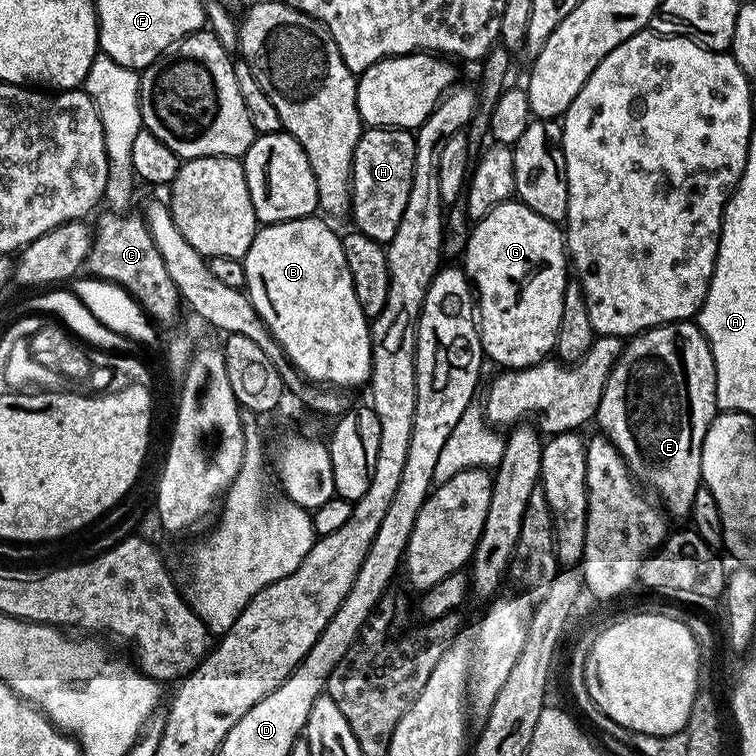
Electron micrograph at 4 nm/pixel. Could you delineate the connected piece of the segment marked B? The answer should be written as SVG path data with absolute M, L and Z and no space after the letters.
M313 214L290 222L260 226L243 258L244 288L260 320L284 351L284 357L305 381L349 390L371 381L372 334L369 317L365 316L362 306L358 306L358 294L354 294L346 254L342 254L342 239L327 223L331 224Z

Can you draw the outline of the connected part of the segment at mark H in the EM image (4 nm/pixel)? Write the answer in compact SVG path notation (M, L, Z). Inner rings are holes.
M368 128L361 131L360 141L354 150L352 163L352 211L355 231L366 234L366 238L376 240L387 246L402 222L402 210L406 210L406 198L410 198L410 186L414 174L414 154L416 153L415 135L407 128Z

